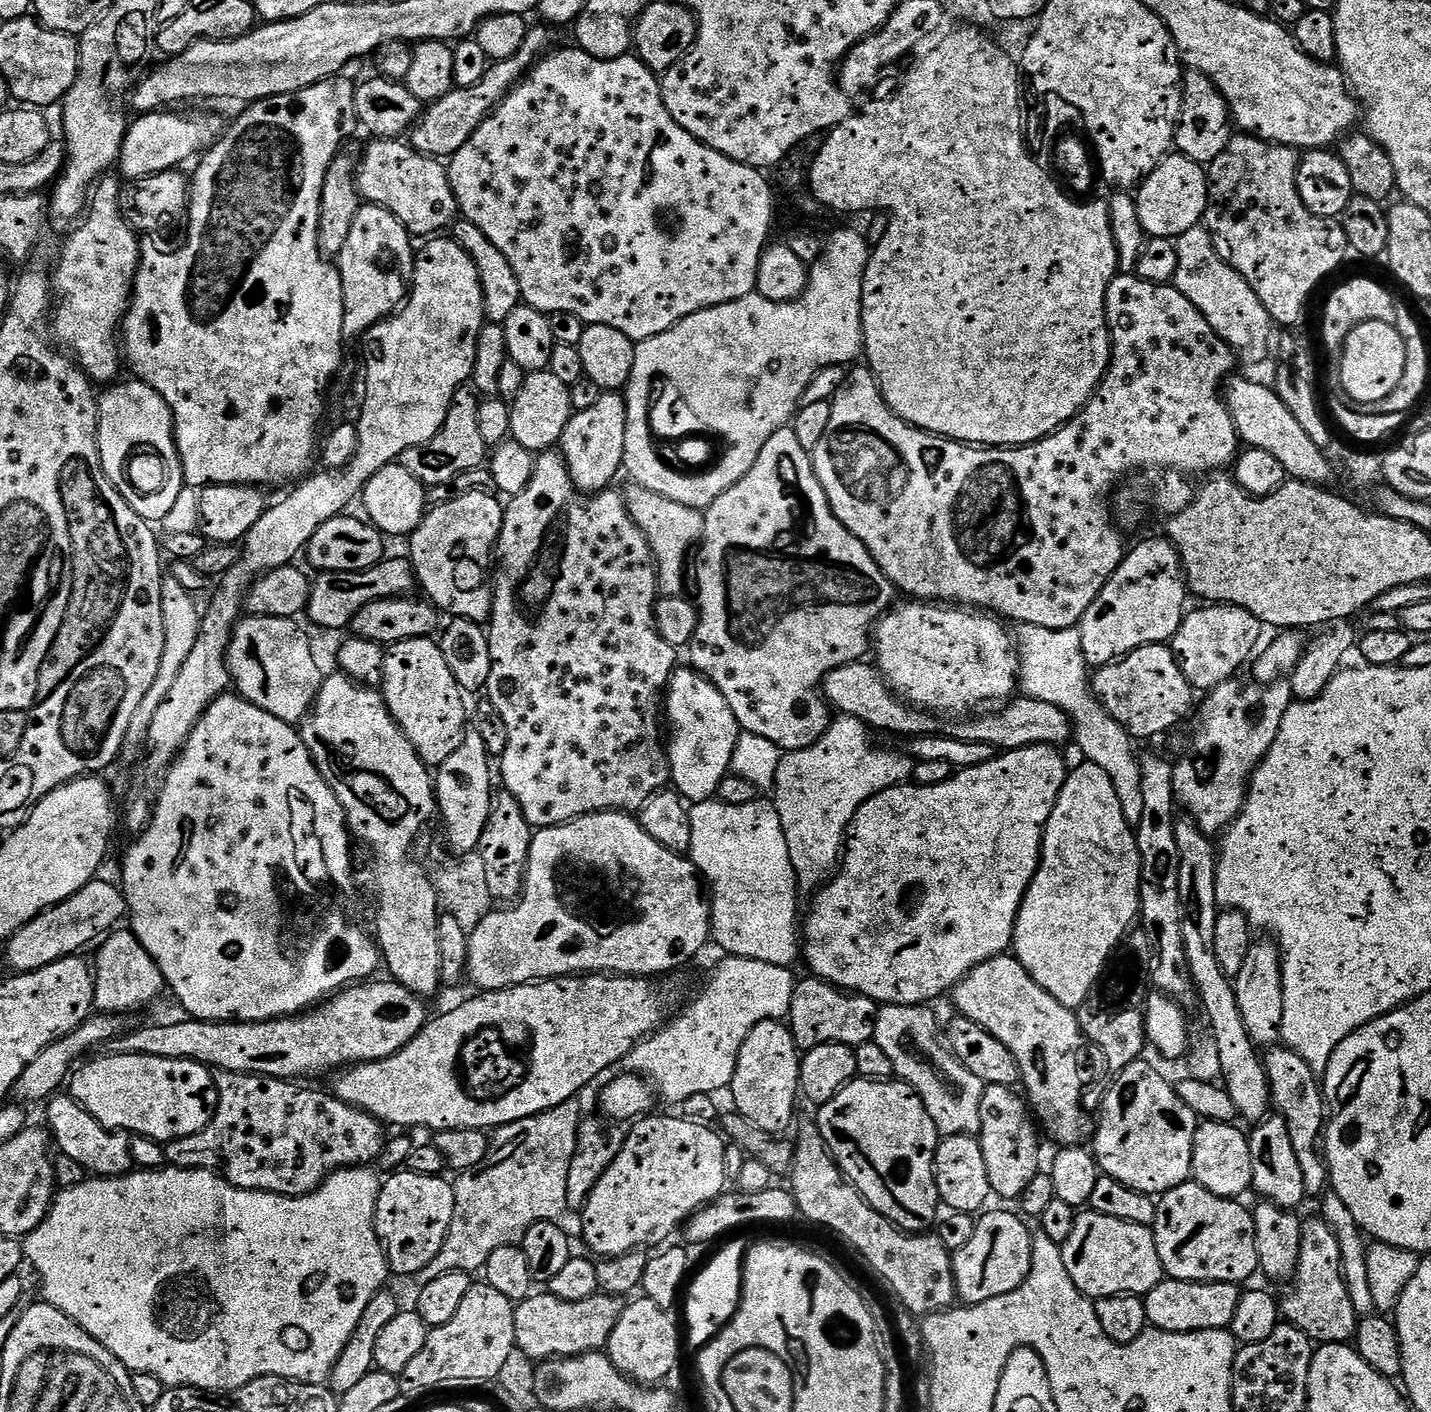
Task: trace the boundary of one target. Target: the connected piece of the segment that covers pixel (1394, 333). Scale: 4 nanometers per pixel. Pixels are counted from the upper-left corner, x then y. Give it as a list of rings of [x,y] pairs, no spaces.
[[[1362,322],[1348,335],[1338,371],[1341,374],[1342,386],[1357,405],[1379,402],[1394,390],[1405,369],[1406,348],[1407,342],[1403,340],[1395,324]]]

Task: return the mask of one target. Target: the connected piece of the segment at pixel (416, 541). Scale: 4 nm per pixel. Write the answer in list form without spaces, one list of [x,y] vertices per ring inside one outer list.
[[[491,492],[453,495],[446,503],[435,505],[410,537],[410,559],[419,587],[424,587],[423,595],[449,617],[484,622],[492,615],[490,569],[505,509],[495,499]]]

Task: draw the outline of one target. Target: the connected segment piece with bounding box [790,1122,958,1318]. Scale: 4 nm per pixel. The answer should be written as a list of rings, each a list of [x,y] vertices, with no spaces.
[[[808,1122],[794,1136],[794,1162],[790,1173],[790,1191],[796,1200],[796,1211],[805,1216],[812,1224],[821,1224],[832,1232],[837,1232],[848,1244],[853,1244],[864,1255],[864,1260],[892,1287],[892,1292],[913,1312],[917,1318],[923,1318],[932,1312],[943,1312],[945,1308],[957,1303],[956,1283],[952,1273],[952,1253],[934,1234],[913,1234],[904,1232],[889,1222],[878,1210],[874,1210],[862,1198],[862,1194],[848,1181],[844,1171],[826,1146],[826,1138],[822,1138],[815,1123]]]

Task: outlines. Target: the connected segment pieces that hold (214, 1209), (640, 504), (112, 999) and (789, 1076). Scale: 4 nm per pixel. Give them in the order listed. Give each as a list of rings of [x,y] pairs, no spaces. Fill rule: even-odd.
[[[165,1166],[159,1170],[133,1170],[125,1176],[118,1176],[112,1179],[89,1178],[84,1181],[82,1186],[63,1189],[53,1199],[52,1208],[44,1221],[30,1235],[23,1237],[22,1247],[27,1263],[29,1265],[32,1263],[36,1267],[37,1274],[40,1275],[40,1288],[44,1291],[44,1296],[42,1296],[43,1303],[62,1310],[62,1314],[70,1317],[77,1326],[82,1330],[86,1330],[86,1334],[93,1336],[99,1344],[106,1346],[106,1350],[110,1350],[110,1354],[114,1354],[114,1358],[118,1358],[123,1362],[128,1367],[129,1372],[133,1374],[137,1372],[154,1374],[154,1378],[161,1380],[168,1388],[201,1388],[203,1392],[209,1394],[237,1392],[242,1386],[246,1386],[263,1376],[277,1376],[287,1380],[297,1380],[303,1384],[324,1384],[331,1377],[342,1350],[346,1350],[350,1338],[358,1330],[358,1322],[362,1322],[362,1314],[366,1314],[366,1306],[370,1306],[370,1298],[374,1298],[377,1292],[387,1285],[384,1283],[387,1282],[388,1276],[390,1277],[388,1257],[376,1233],[376,1203],[380,1197],[381,1183],[381,1177],[371,1167],[339,1168],[337,1172],[333,1172],[332,1175],[326,1177],[324,1184],[318,1186],[308,1196],[275,1196],[269,1192],[251,1192],[245,1188],[236,1188],[234,1185],[228,1184],[216,1173],[203,1172],[200,1168]]]
[[[639,486],[627,489],[626,499],[632,517],[646,534],[652,547],[652,555],[656,558],[659,591],[666,596],[681,595],[685,591],[684,563],[688,560],[688,551],[691,550],[692,543],[694,548],[704,535],[704,512],[684,506],[682,502],[674,502],[670,498],[662,498],[662,494],[654,494]]]
[[[113,931],[95,949],[97,950],[96,960],[94,959],[95,1007],[104,1014],[132,1012],[135,1008],[144,1008],[147,1004],[154,1003],[159,998],[160,991],[165,991],[166,988],[164,976],[158,970],[156,959],[146,950],[146,946],[138,942],[138,938],[132,931],[120,931]]]
[[[779,1020],[758,1022],[742,1050],[738,1050],[738,1062],[730,1085],[735,1111],[748,1119],[749,1124],[767,1132],[784,1134],[796,1116],[796,1100],[800,1096],[801,1049],[796,1047],[792,1030]]]

